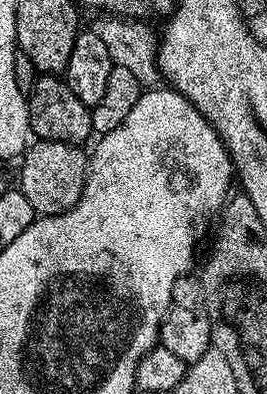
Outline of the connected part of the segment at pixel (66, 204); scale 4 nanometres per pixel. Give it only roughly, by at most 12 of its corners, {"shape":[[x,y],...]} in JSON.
{"shape":[[38,140],[22,160],[21,194],[38,214],[81,198],[86,154]]}

